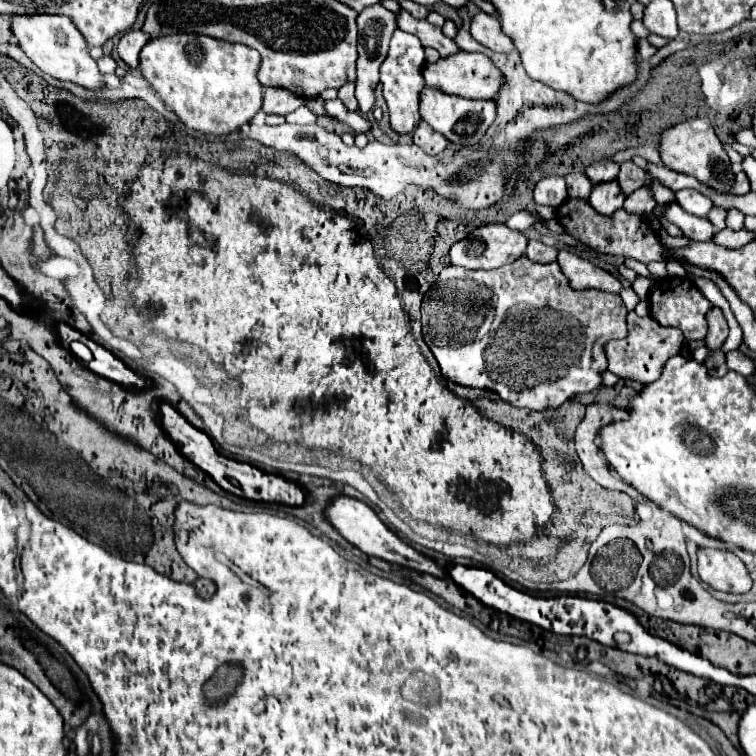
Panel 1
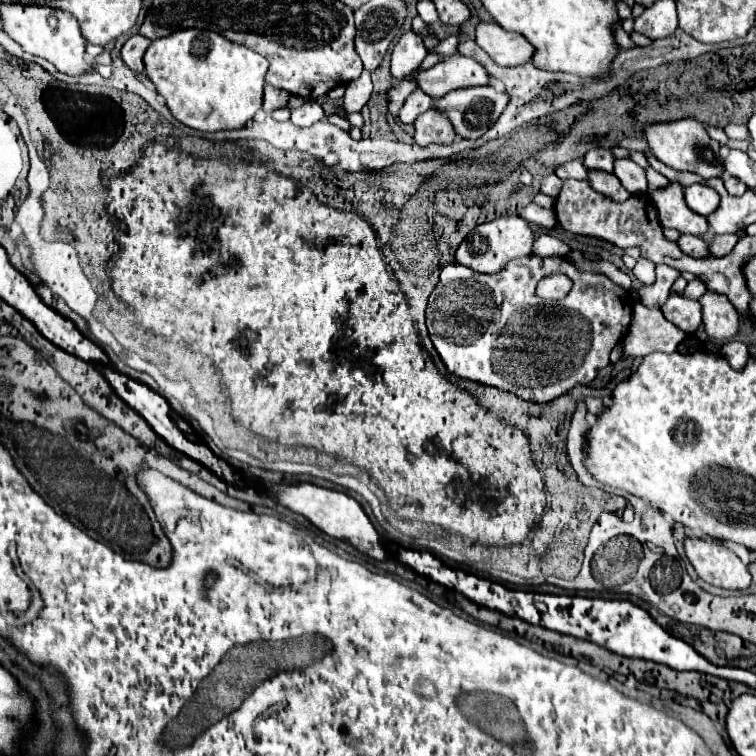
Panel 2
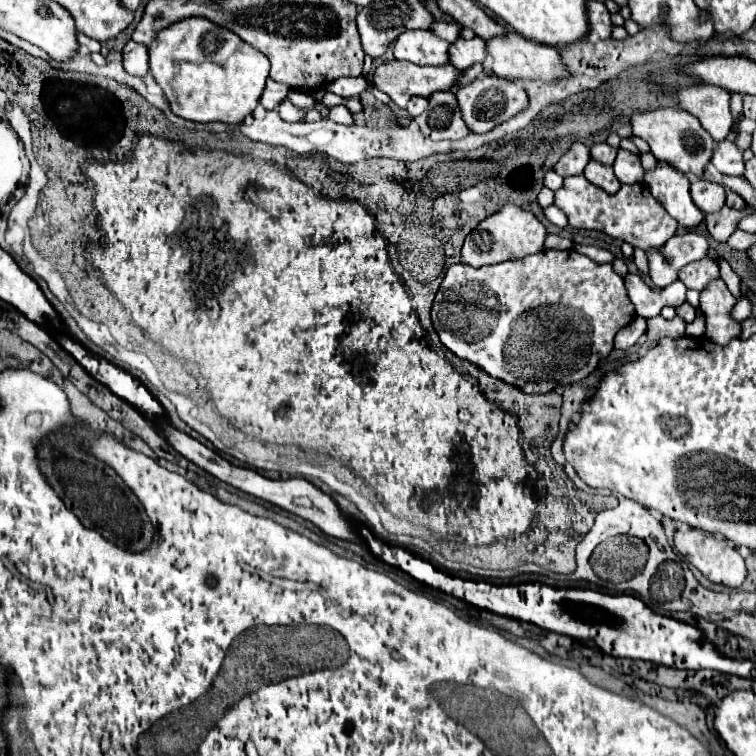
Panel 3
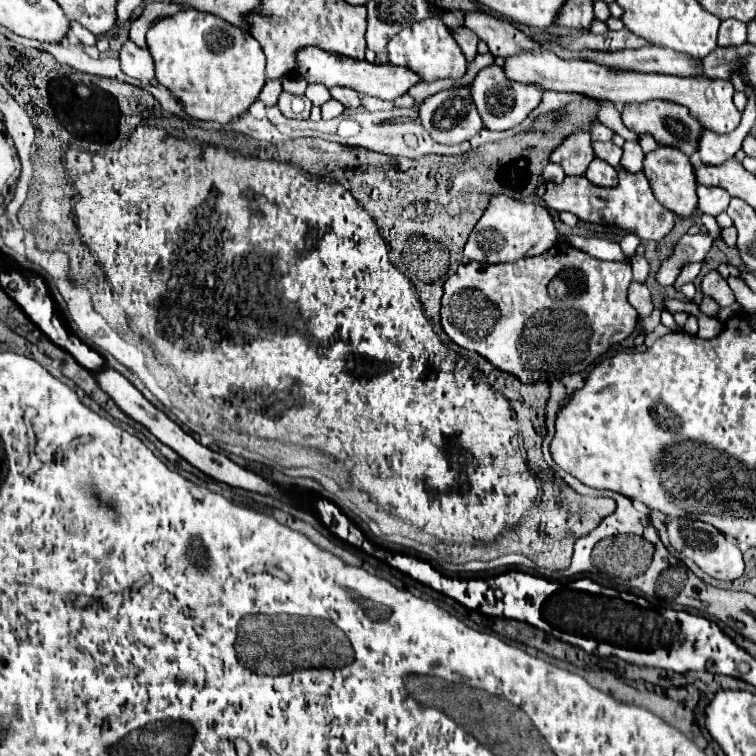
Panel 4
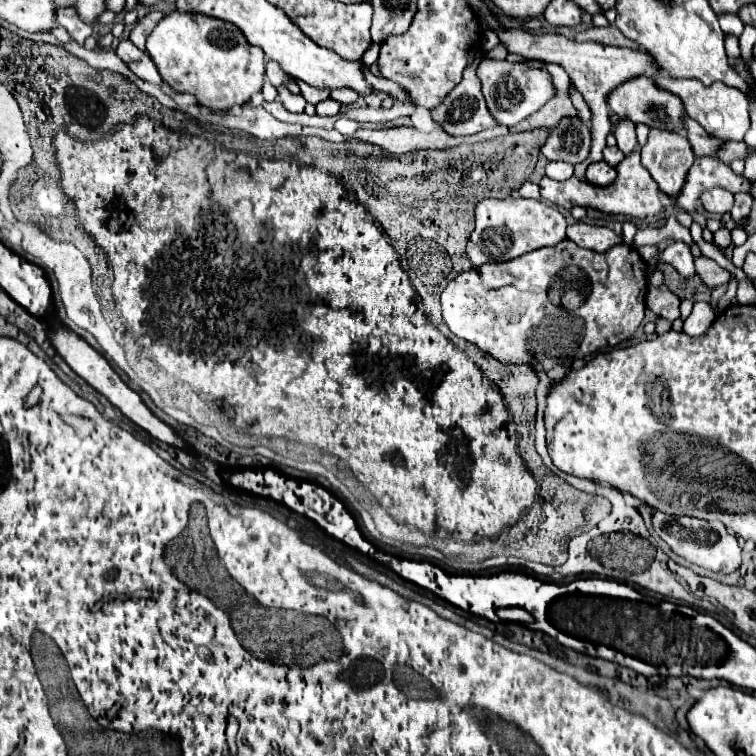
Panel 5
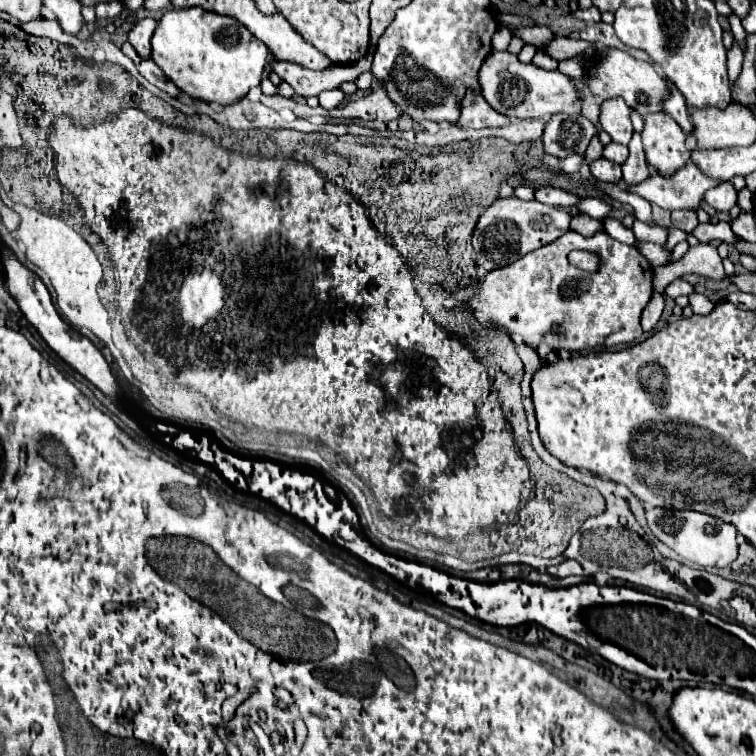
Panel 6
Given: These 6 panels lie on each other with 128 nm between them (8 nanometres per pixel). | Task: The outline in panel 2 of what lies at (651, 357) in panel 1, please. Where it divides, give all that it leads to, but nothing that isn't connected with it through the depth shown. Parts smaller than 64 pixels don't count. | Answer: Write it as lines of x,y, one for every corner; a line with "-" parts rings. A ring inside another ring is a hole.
634,304
632,324
624,338
626,356
646,356
650,352
674,352
684,340
684,332
672,324
658,308

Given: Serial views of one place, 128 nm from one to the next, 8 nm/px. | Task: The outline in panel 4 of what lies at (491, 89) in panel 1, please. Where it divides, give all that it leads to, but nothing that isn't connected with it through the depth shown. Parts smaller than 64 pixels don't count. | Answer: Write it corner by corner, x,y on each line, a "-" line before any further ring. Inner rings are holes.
304,46
296,52
296,72
308,84
322,84
326,88
334,86
352,88
358,94
368,94
382,100
394,100
396,96
402,96
412,84
420,82
416,80
416,74
408,68
396,68
392,64
370,64
366,60
352,60
348,56
340,56
336,52
326,52
312,46

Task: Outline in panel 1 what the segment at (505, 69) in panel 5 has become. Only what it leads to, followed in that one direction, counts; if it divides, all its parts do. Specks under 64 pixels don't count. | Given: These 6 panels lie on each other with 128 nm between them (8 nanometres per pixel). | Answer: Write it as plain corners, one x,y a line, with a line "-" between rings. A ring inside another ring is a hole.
424,88
420,92
420,116
426,120
436,132
444,134
450,142
472,146
478,144
484,132
490,128
490,124
496,118
496,102
494,100
470,100
462,96
444,94
436,88

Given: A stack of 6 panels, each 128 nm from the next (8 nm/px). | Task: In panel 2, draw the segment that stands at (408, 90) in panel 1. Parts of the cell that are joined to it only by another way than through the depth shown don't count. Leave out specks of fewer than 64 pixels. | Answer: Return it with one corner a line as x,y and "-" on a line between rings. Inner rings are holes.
412,30
404,32
392,50
392,68
390,68
392,76
404,78
406,74
410,74
412,70
416,70
422,64
426,54
428,50
424,42
420,40
420,36

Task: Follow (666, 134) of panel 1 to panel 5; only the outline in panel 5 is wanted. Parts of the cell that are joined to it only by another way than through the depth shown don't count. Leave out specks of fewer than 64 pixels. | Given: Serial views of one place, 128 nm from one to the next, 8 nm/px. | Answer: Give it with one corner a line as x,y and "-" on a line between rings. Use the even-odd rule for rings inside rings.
636,76
630,78
626,82
622,82
618,88
614,88
608,94
608,104
614,110
614,114
618,114
620,118
628,118
634,124
636,122
644,122
652,128
668,128
668,130
682,130
682,114
684,108
680,104
680,98
674,96
672,92
666,92
664,88
658,88
656,82
648,76

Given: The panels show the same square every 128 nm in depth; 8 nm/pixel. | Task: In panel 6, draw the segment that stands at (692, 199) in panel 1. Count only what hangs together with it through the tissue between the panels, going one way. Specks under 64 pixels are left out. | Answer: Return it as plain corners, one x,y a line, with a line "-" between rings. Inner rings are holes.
722,182
704,194
704,200
718,212
730,212
736,204
736,188
732,182

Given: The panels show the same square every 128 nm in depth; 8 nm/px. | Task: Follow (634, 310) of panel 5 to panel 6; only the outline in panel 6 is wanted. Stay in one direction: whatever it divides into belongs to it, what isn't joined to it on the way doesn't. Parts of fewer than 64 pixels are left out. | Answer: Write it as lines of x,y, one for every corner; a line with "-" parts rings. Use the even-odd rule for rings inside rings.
568,230
560,240
554,240
552,244
516,260
516,264
498,268
496,272
488,272
484,282
474,282
450,298
444,300
446,308
454,308
456,302
464,300
472,308
474,316
482,326
496,324
506,334
518,334
522,340
536,348
538,342
546,342
552,350
568,350
568,352
580,352
590,350
596,346
616,346
616,344
628,344
642,336
640,326
640,314
648,300
654,294
652,286
652,266
644,256
640,256
636,246
626,246
614,238
610,238
606,232
596,232
594,236
582,236
578,232
-
574,248
582,248
588,252
598,252
602,258
600,270
596,274
584,272
568,262
568,252

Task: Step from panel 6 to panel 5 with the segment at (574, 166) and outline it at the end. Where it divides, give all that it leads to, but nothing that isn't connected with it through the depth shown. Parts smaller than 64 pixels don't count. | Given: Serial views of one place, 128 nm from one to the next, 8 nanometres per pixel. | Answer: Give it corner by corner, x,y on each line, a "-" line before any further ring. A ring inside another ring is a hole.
548,162
546,176
552,180
568,180
570,176
574,176
574,166
566,162

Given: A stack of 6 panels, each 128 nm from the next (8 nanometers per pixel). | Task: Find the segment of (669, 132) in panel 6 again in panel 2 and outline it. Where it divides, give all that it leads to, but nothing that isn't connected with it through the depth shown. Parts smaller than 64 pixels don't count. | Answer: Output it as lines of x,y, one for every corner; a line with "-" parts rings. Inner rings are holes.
670,182
664,188
648,190
652,204
658,210
658,220
664,228
676,228
682,234
702,236
708,230
704,216
692,212
684,200
684,186

